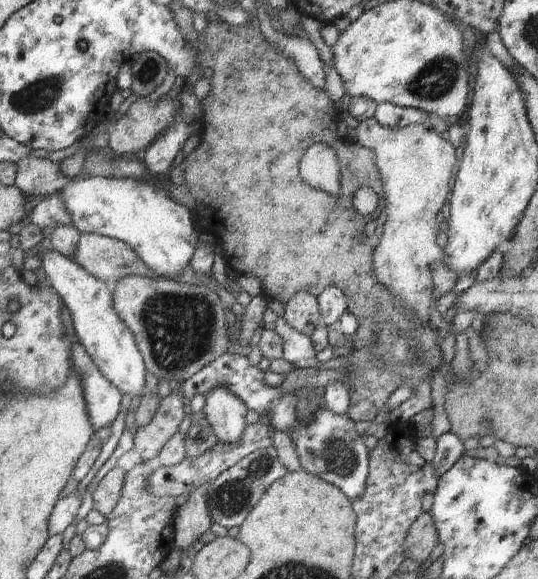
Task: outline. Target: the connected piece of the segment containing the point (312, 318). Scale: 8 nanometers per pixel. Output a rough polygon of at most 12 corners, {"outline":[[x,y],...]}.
{"outline":[[296,293],[283,319],[308,338],[324,324],[317,297]]}

